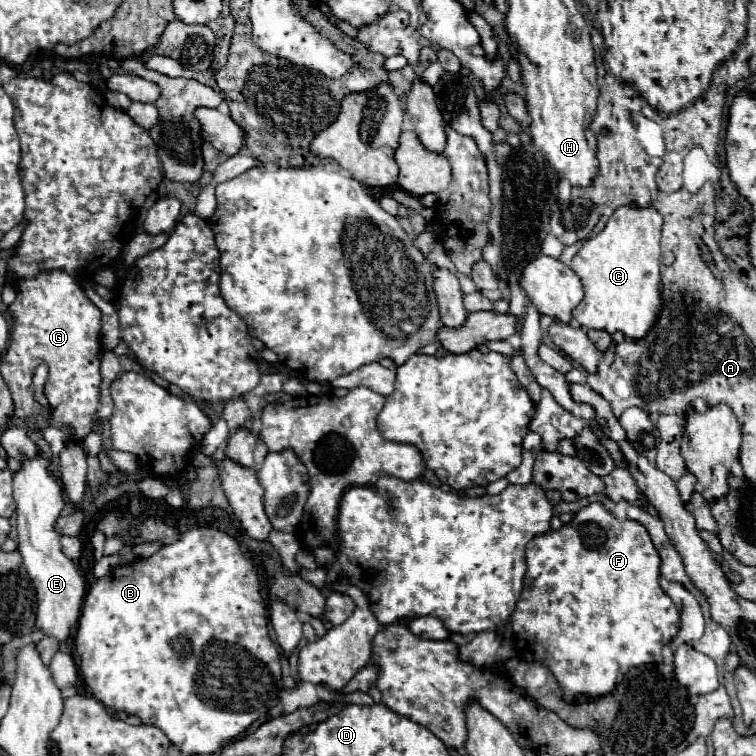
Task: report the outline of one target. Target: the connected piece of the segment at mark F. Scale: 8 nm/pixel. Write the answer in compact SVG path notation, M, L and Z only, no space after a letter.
M590 503L560 529L536 535L526 545L526 565L524 591L510 617L512 631L518 639L526 641L532 653L530 661L550 669L562 689L562 701L576 703L582 695L600 699L614 693L630 669L642 663L663 662L662 647L676 637L680 617L676 605L658 583L660 555L644 525L638 521L618 521L600 503Z

